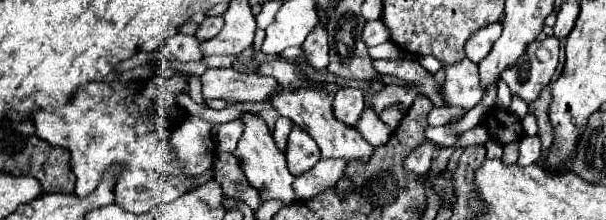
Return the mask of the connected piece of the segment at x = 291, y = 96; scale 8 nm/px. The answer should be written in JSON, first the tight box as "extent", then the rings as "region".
{"extent":[257,58,373,160],"region":[[[277,58],[273,62],[265,62],[257,66],[257,74],[271,76],[275,78],[283,88],[291,88],[285,92],[277,92],[269,98],[273,108],[293,120],[297,126],[301,126],[319,146],[321,158],[345,158],[345,160],[369,160],[373,146],[357,132],[357,128],[351,128],[343,122],[339,122],[333,116],[333,100],[337,92],[325,92],[325,84],[317,80],[309,80],[307,74],[299,68],[299,64],[287,60],[287,58]]]}

